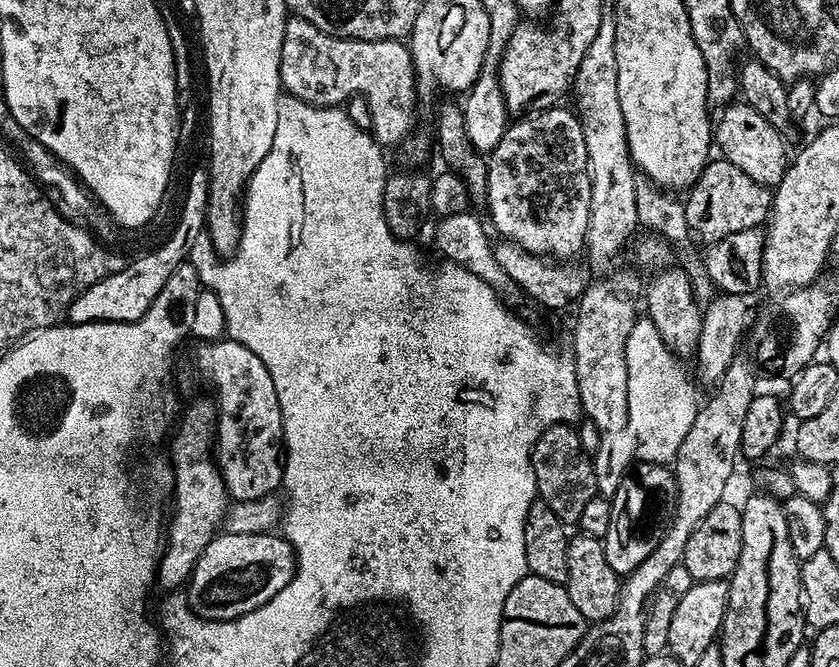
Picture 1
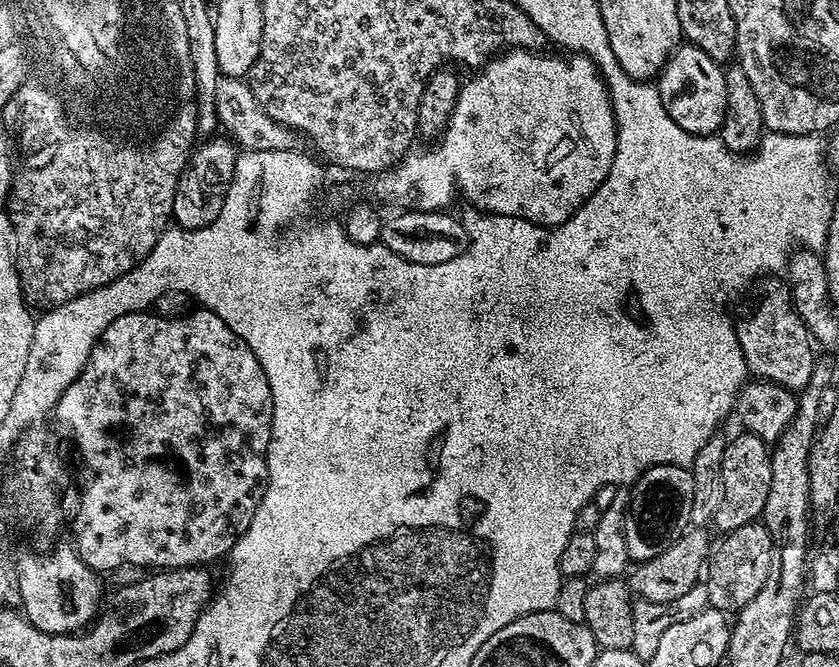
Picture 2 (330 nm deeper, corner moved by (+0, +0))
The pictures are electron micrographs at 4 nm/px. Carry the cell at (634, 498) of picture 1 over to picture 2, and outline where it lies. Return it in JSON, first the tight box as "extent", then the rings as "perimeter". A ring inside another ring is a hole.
{"extent":[624,464,694,562],"perimeter":[[[656,464],[653,468],[647,468],[645,472],[640,473],[640,477],[635,480],[628,492],[628,513],[624,515],[624,533],[626,534],[626,550],[628,551],[629,561],[639,562],[641,560],[649,560],[650,558],[658,558],[658,554],[662,554],[662,550],[666,550],[676,541],[676,539],[678,539],[678,537],[680,537],[683,532],[687,532],[692,518],[693,502],[694,478],[687,467],[679,464]]]}

